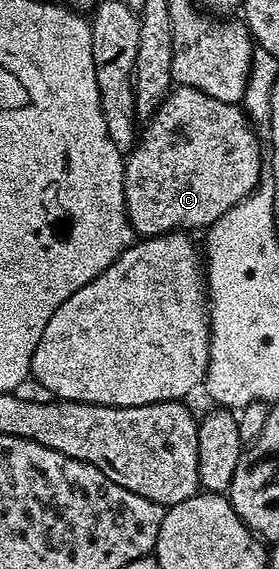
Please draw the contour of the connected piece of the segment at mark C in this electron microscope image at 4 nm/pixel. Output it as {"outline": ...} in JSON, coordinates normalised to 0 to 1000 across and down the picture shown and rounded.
{"outline":[[[631,151],[520,221],[444,288],[444,374],[491,413],[556,418],[563,411],[728,406],[767,395],[796,373],[896,344],[932,320],[932,250],[889,202],[849,183],[767,176],[710,155]]]}

